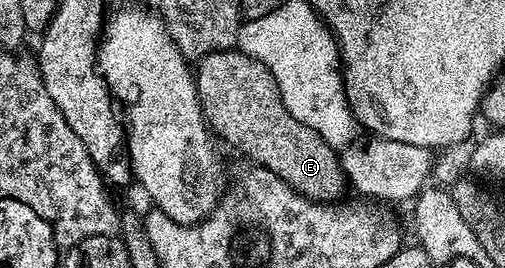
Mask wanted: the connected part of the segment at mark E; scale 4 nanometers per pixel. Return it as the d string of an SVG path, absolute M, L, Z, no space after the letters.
M237 49L213 51L197 60L196 82L202 116L206 118L207 127L223 144L231 143L240 154L250 158L251 164L276 173L276 177L280 177L305 199L315 203L334 203L343 198L341 195L348 191L348 184L346 174L342 172L339 152L330 147L328 141L324 141L320 133L316 133L316 129L308 129L308 125L300 125L300 121L296 121L296 117L288 113L280 97L276 77L272 77L270 68L265 67L259 59L248 57Z

